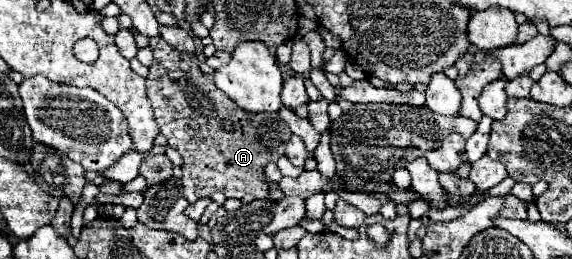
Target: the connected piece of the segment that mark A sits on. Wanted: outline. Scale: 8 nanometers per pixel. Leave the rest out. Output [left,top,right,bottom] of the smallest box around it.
[146,37,292,203]

